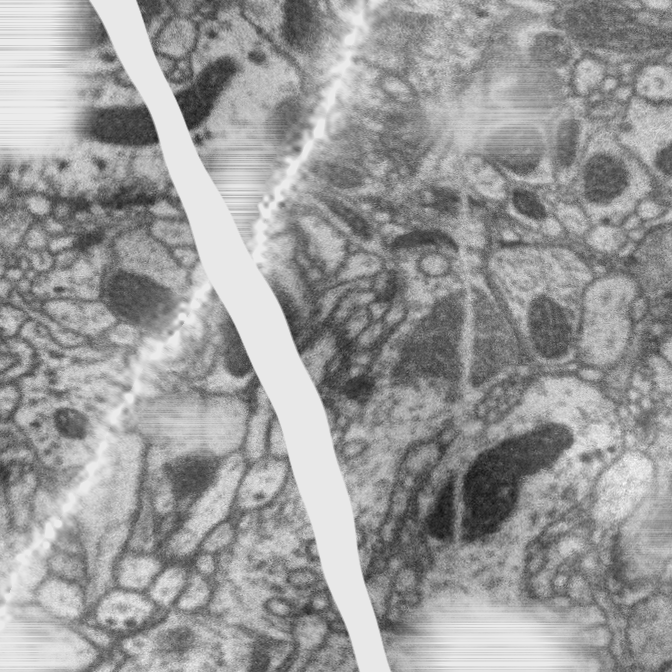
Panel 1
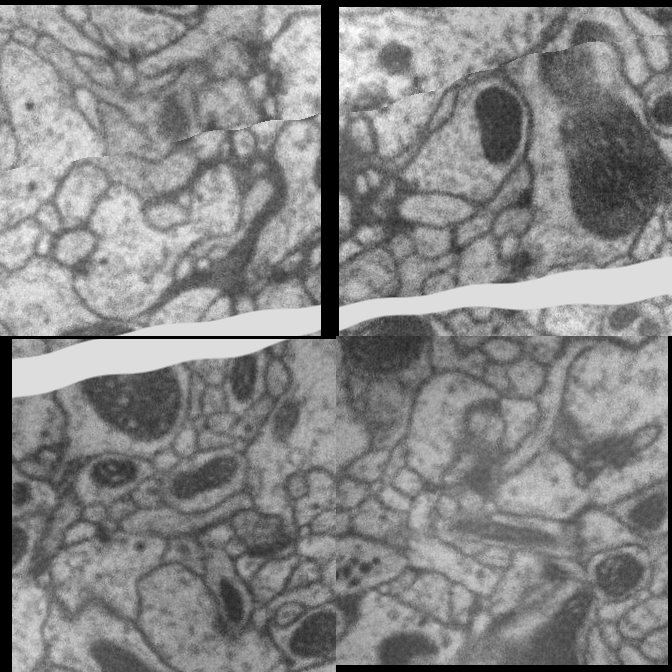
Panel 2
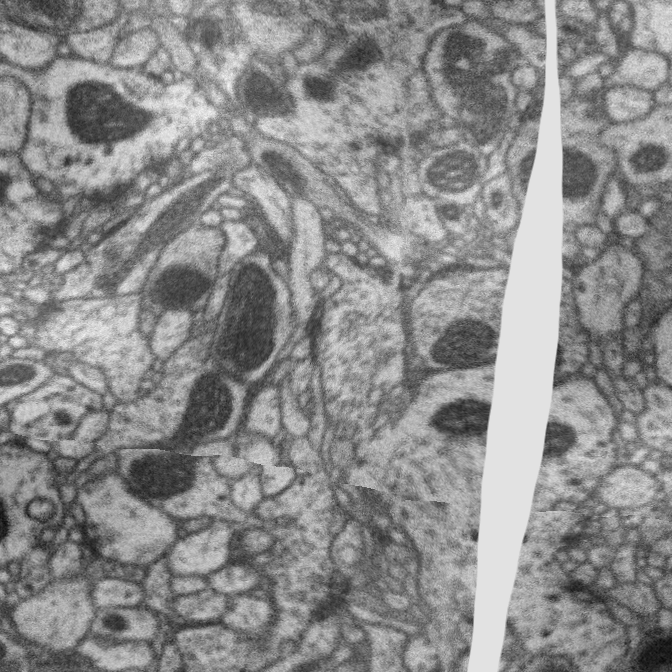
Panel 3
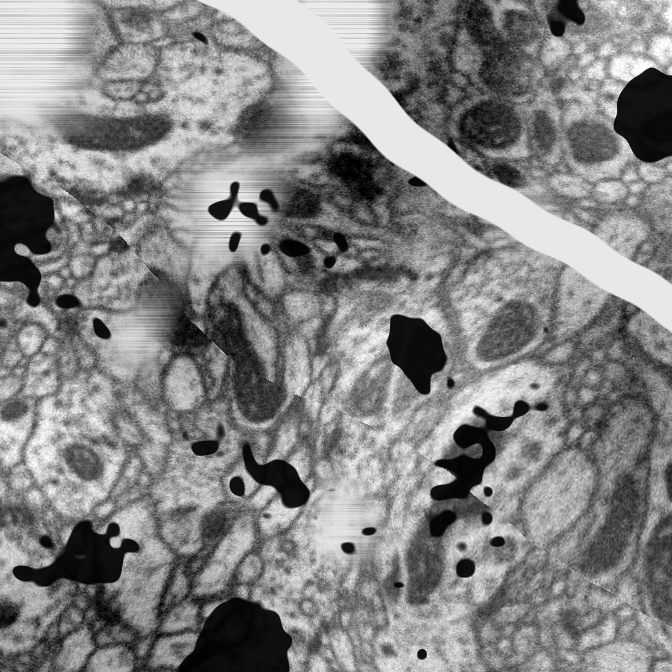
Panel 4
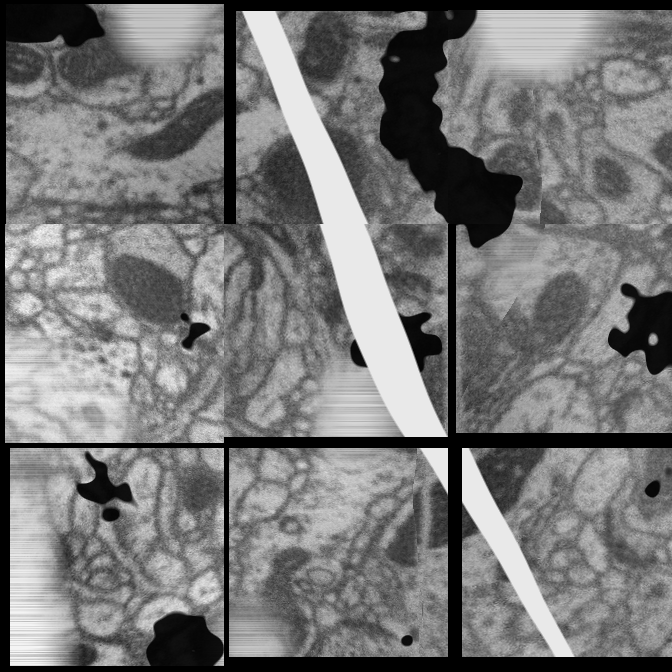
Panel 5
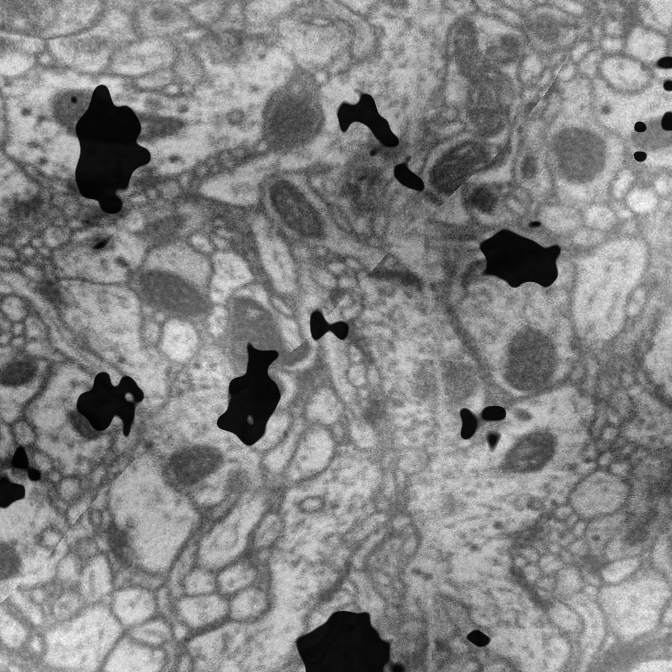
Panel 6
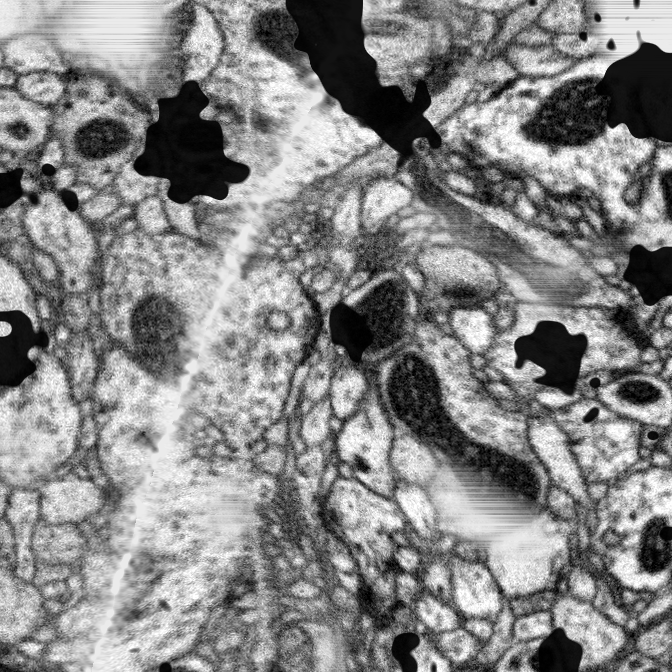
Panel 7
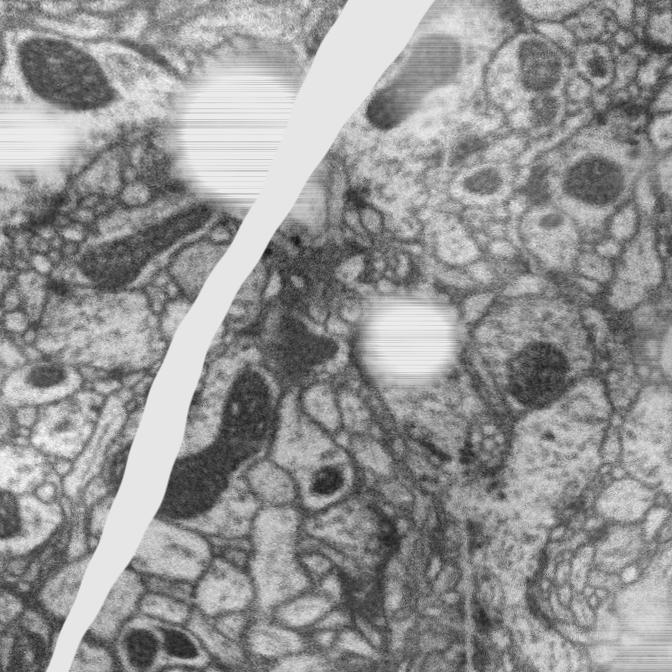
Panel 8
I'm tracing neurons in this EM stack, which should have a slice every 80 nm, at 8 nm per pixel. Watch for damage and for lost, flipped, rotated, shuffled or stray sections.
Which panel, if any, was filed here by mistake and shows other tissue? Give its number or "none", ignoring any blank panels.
2

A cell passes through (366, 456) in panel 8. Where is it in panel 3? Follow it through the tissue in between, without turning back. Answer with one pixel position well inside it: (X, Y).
(297, 425)

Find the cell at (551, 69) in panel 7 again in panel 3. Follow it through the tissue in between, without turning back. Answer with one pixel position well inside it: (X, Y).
(136, 50)

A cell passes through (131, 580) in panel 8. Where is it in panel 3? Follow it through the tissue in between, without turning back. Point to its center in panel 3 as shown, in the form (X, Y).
(57, 619)

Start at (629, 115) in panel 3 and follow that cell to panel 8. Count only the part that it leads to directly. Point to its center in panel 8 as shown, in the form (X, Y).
(669, 130)

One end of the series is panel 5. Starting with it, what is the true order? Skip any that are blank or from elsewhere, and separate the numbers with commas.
5, 1, 4, 6, 3, 7, 8

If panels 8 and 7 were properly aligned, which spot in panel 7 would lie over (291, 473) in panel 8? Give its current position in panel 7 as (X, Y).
(387, 455)

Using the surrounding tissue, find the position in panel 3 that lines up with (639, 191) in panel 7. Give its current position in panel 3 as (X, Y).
(36, 193)

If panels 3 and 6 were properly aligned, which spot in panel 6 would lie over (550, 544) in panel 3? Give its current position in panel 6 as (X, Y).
(508, 542)

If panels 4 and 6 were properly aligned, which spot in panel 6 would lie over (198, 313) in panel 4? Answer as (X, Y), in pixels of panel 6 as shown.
(218, 308)

